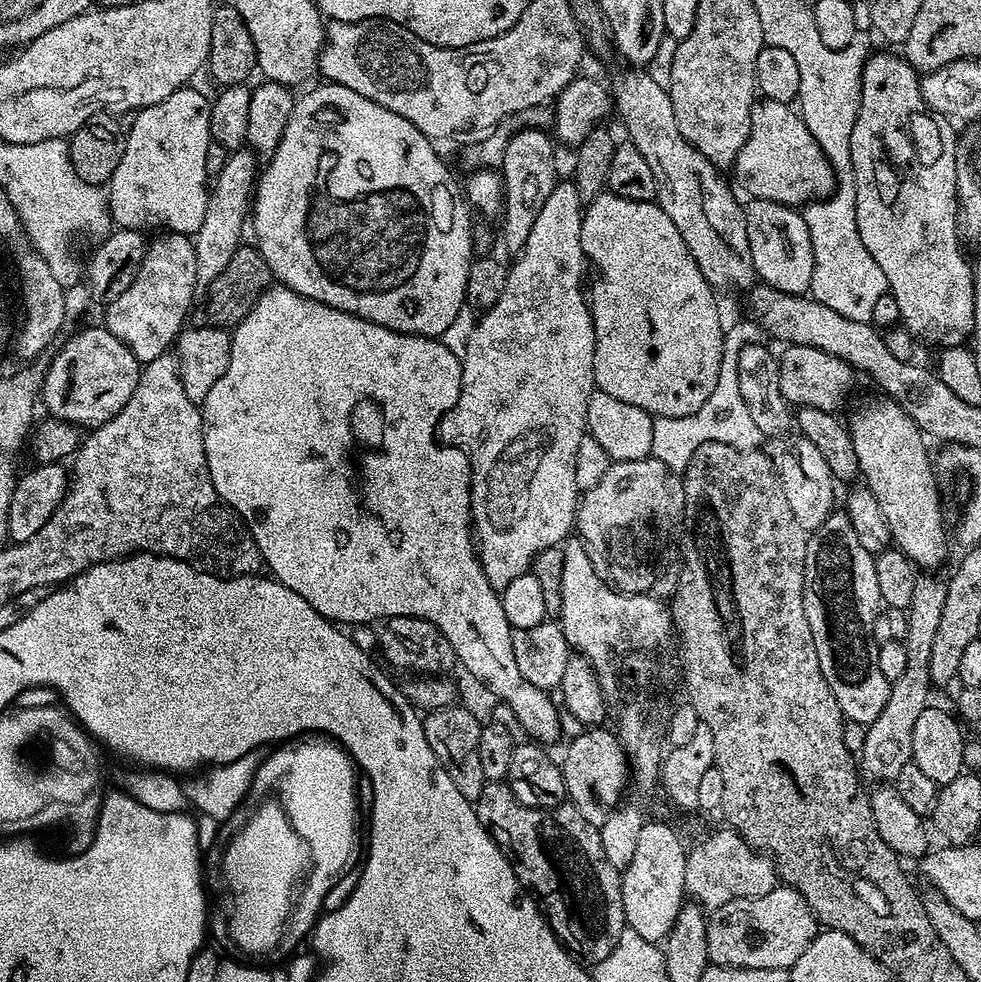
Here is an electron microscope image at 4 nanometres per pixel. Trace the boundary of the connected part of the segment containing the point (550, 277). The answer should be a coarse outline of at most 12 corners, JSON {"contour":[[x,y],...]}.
{"contour":[[557,183],[479,317],[442,436],[483,579],[576,523],[596,335]]}

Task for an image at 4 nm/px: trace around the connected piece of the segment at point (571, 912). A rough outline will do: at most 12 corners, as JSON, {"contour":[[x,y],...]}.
{"contour":[[485,783],[477,818],[584,962],[626,921],[621,873],[571,802]]}

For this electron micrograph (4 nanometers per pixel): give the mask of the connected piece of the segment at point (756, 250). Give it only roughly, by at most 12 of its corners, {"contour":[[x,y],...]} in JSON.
{"contour":[[752,198],[742,212],[747,259],[767,287],[811,286],[803,215]]}

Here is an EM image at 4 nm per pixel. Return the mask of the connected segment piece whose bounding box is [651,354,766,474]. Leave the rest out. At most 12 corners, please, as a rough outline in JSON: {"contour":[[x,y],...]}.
{"contour":[[735,355],[694,414],[653,419],[651,455],[683,473],[706,442],[759,449],[766,438],[738,391]]}

